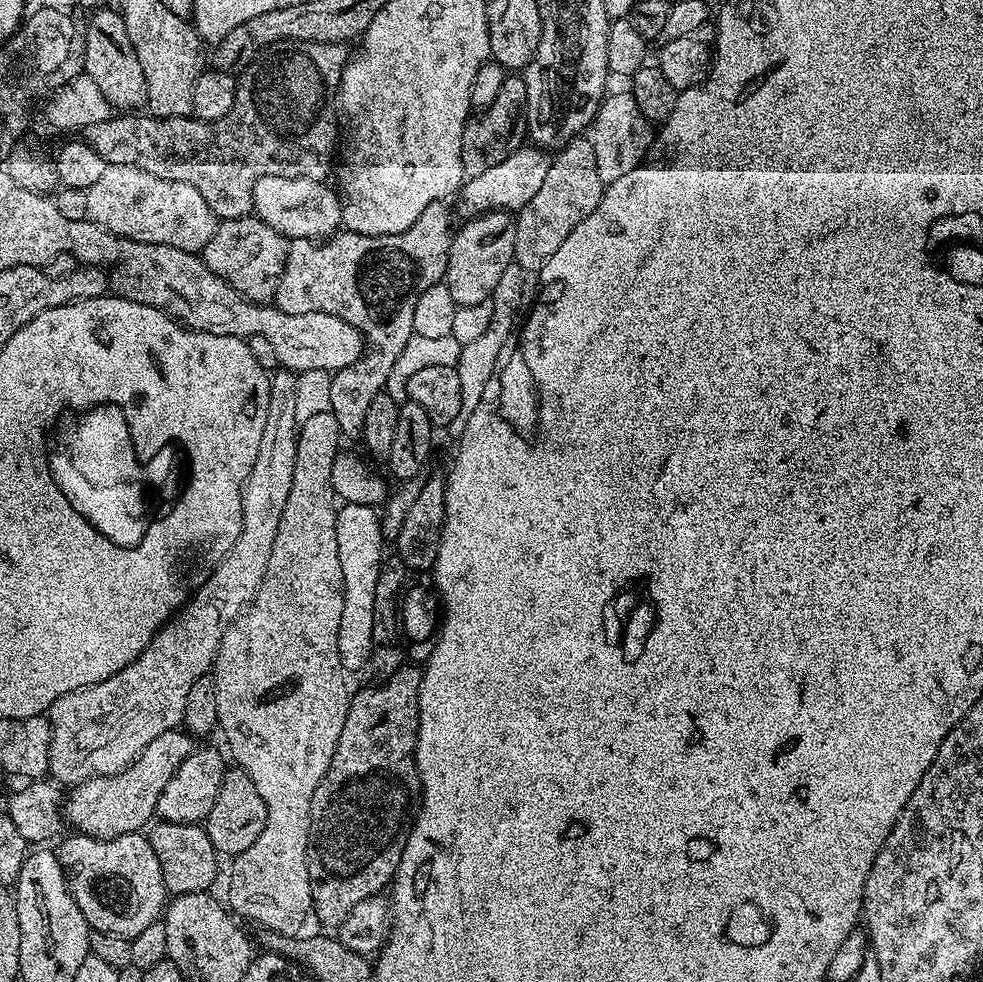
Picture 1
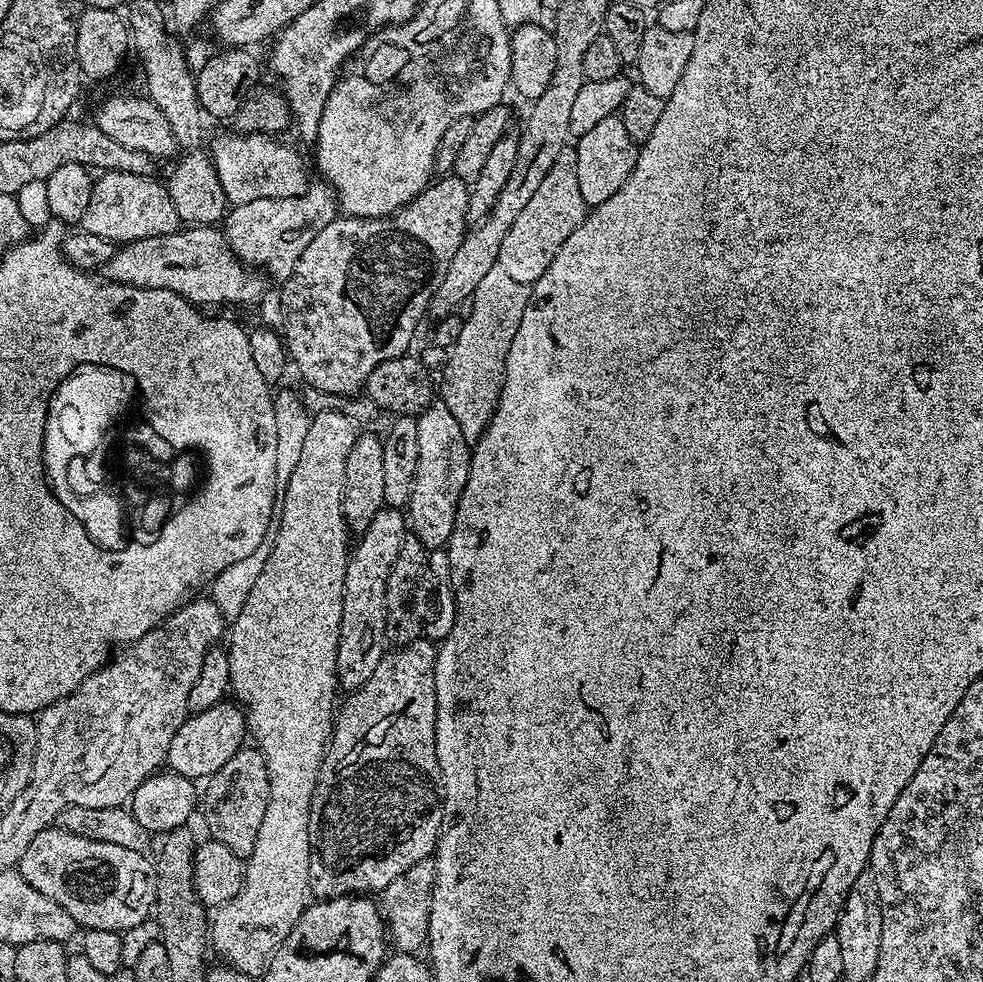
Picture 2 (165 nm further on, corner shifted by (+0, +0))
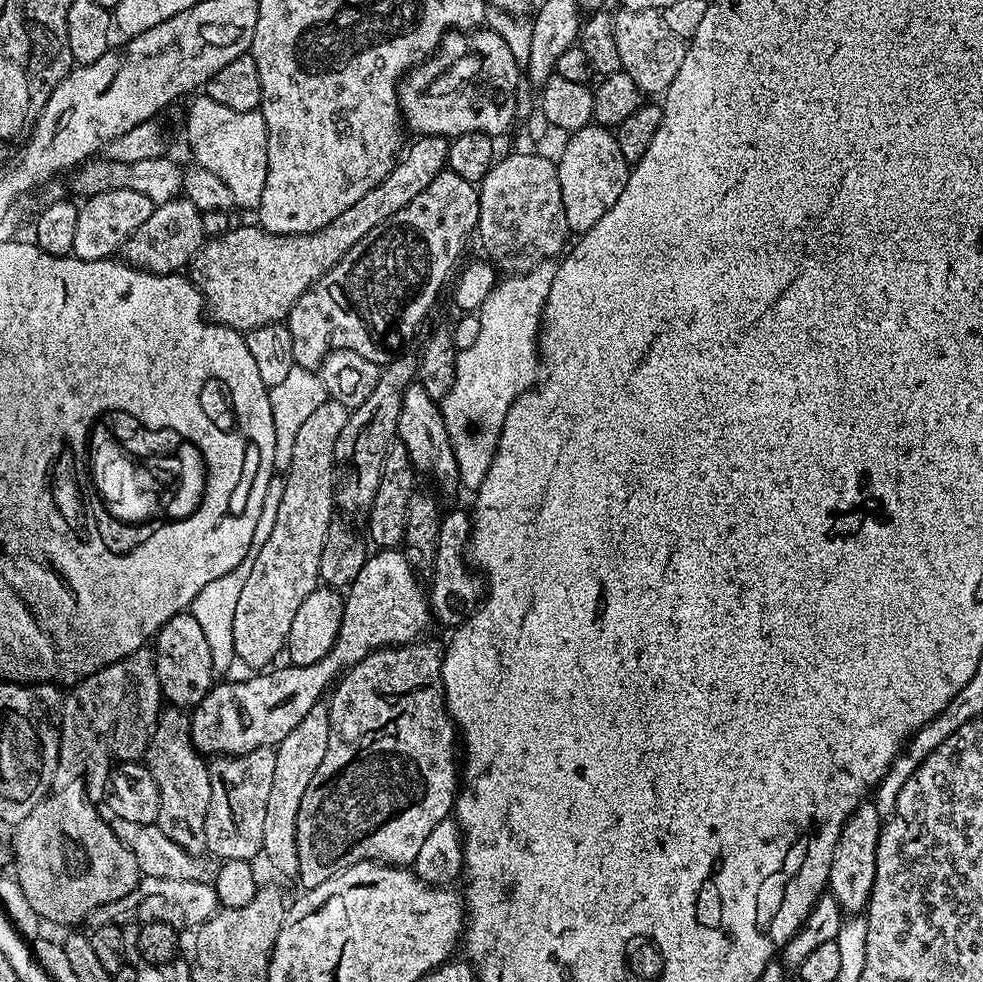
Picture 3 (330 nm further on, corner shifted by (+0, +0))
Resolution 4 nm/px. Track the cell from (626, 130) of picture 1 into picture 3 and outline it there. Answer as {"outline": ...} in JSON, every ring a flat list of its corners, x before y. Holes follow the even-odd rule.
{"outline":[[593,122,571,133,556,160,558,180,562,186,562,204,566,206,566,222,573,233,583,234,595,226,598,218,618,202,618,194,628,181,630,165,622,158,615,131]]}

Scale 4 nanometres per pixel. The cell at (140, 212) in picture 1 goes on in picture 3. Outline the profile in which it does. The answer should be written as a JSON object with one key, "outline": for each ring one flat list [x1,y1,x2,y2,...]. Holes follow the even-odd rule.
{"outline":[[108,189,104,193,87,197,79,205,78,227,74,234,74,246,71,255,79,260,102,260,119,253,123,249,126,238,150,218,154,203,146,194,138,190]]}

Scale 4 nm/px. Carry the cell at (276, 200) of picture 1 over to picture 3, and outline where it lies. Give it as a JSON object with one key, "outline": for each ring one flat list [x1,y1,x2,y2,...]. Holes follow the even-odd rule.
{"outline":[[206,94,196,98,188,108,188,148,196,159,193,161,226,182,230,194,234,194,237,209,259,209,268,173,268,131,262,114,258,110,230,110,230,106,222,106,222,102,214,102]]}

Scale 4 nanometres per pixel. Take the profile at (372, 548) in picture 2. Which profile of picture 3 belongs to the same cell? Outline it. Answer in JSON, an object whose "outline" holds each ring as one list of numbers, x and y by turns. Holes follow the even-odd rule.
{"outline":[[327,703,313,706,310,714,283,739,276,748,276,766,274,787,267,806,267,826,263,834,262,853,284,876,300,875,300,859,296,845,297,821,304,808,306,791,312,788,312,782,322,766,334,739,334,718,328,714]]}

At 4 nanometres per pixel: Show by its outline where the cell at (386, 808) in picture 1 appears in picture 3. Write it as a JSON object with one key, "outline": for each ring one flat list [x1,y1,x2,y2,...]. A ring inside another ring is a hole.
{"outline":[[413,642,410,644,397,644,391,648,379,648,377,652,369,652,368,657,362,662,358,662,353,668,348,669,343,673,342,681,344,682,340,686,341,692,344,694,344,713,338,716,338,723,334,728,334,739,329,752,326,754,326,758,322,761,322,766,317,772,317,776,312,782,312,788,306,791,304,808,300,814,300,818,297,821,296,828,296,845,298,846,298,858,300,859,300,875,301,881,305,880,305,885,311,886,313,884,321,884,326,882,330,878,334,878,342,870,346,870,350,866,354,866,358,862,363,860,378,860,386,864,395,864,397,866,408,866,415,861,416,855,422,850,422,844,426,842,426,838,430,838,430,832,434,830,434,826,438,826,438,822,449,819,450,813,453,811,456,803,456,793,458,791,458,732,454,727,454,721,452,715,448,713,448,706,444,698,444,653,445,649,440,648,436,644,424,644,425,642]]}

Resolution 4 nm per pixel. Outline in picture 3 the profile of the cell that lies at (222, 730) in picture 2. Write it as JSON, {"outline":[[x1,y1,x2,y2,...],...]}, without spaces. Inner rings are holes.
{"outline":[[376,550,368,557,368,561,362,566,362,574,358,574,358,578,350,585,346,592,346,601,344,603,344,621,340,627,340,633,332,650,327,652,319,662,316,664,292,664,288,668,276,668,273,672,264,672,261,676,252,676,249,680,232,680,229,684,224,682,217,682,210,690,210,694,206,694,206,698,202,698,202,702,197,704,194,713,191,715,192,721,192,740,200,749,201,753,209,754,208,752,216,752,217,757,221,756,241,756,250,750,258,750,259,748,266,748,269,746,277,746,283,742,288,734,305,718,306,714,310,714,310,710,316,704,321,703,325,699,324,691,332,684,332,679,339,677,341,674,353,668,358,662,362,662,368,657,369,652,377,652,379,648,391,648,397,644,410,644,421,639,420,636,428,628,428,623,432,620,432,612,428,609,428,600,424,597,424,588,416,581,416,572,412,569,413,561,409,559,403,551,400,550]]}

